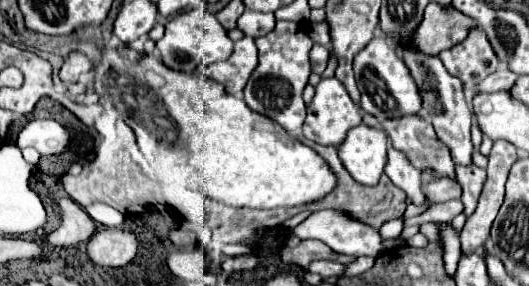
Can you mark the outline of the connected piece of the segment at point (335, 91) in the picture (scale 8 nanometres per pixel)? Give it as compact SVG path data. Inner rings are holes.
M321 78L321 82L317 84L315 98L307 106L307 120L303 124L305 138L309 138L317 144L339 146L345 140L347 132L359 124L361 124L361 108L357 104L353 104L345 86L337 78Z

